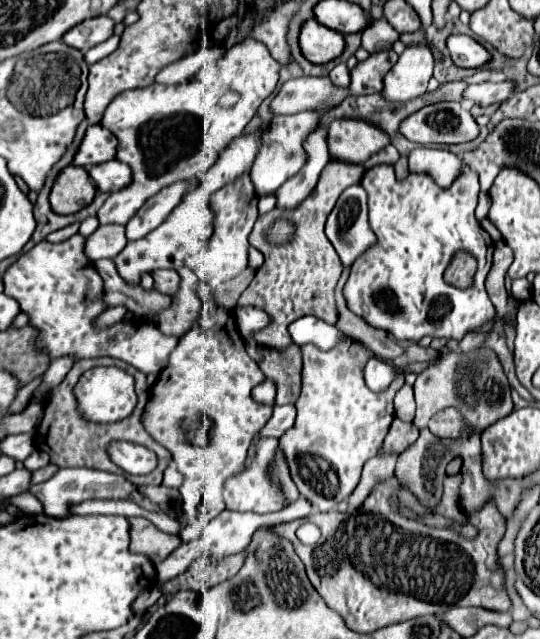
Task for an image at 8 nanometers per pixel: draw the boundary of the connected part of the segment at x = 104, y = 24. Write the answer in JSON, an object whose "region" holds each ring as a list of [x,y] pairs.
{"region":[[[98,16],[80,22],[72,30],[68,30],[62,40],[80,52],[86,52],[92,46],[104,42],[112,34],[114,34],[114,20],[110,20],[108,16]]]}

